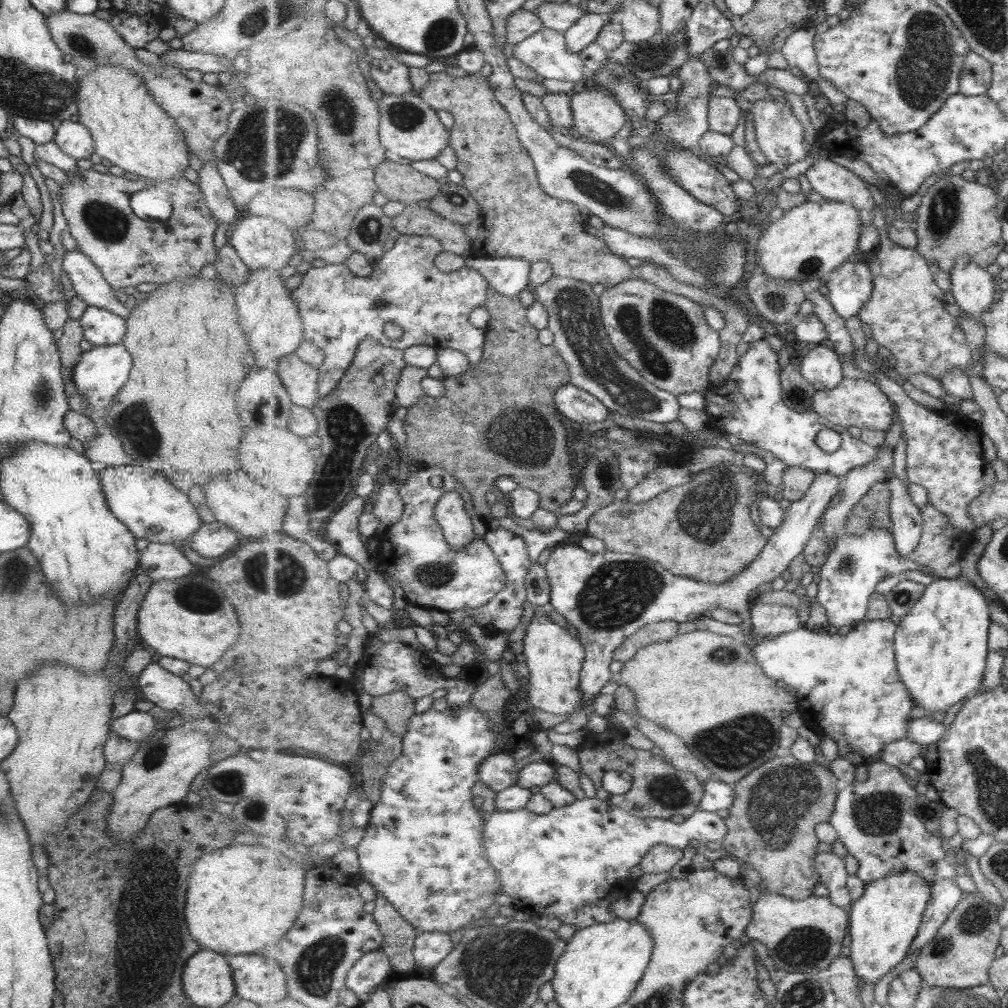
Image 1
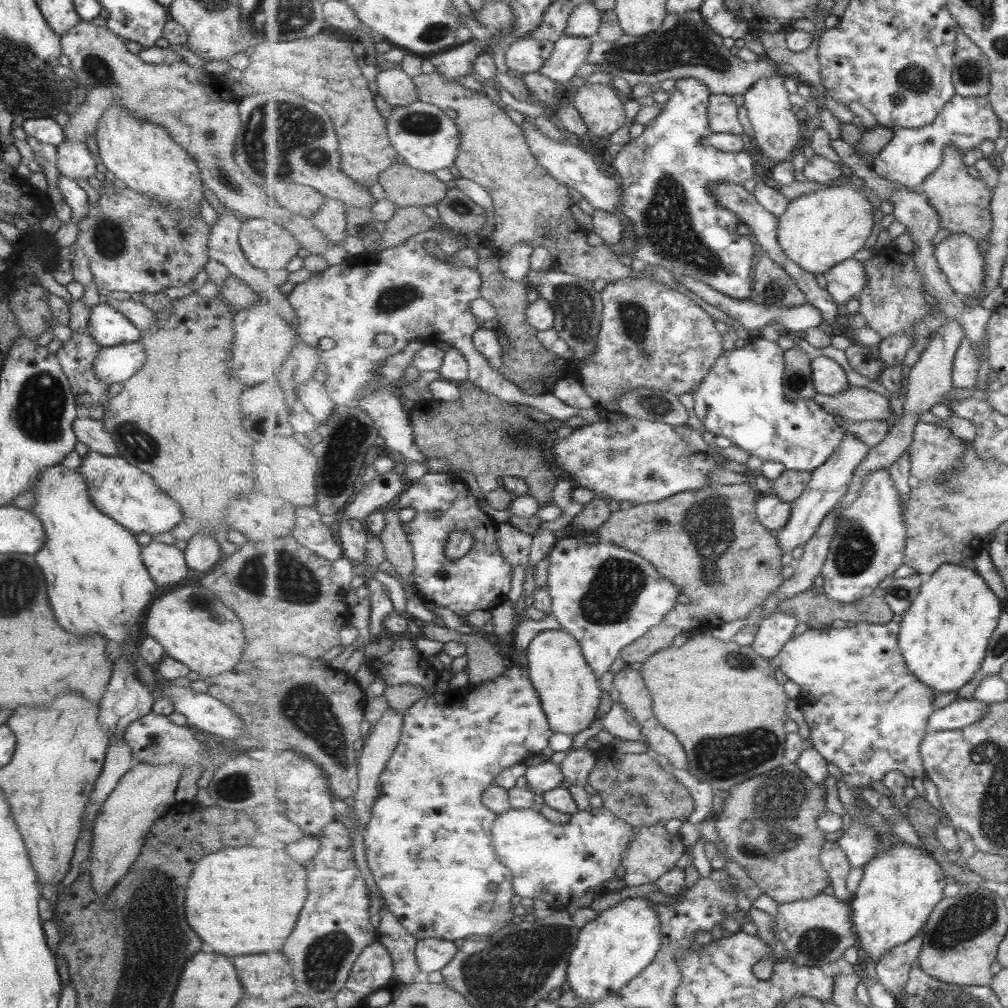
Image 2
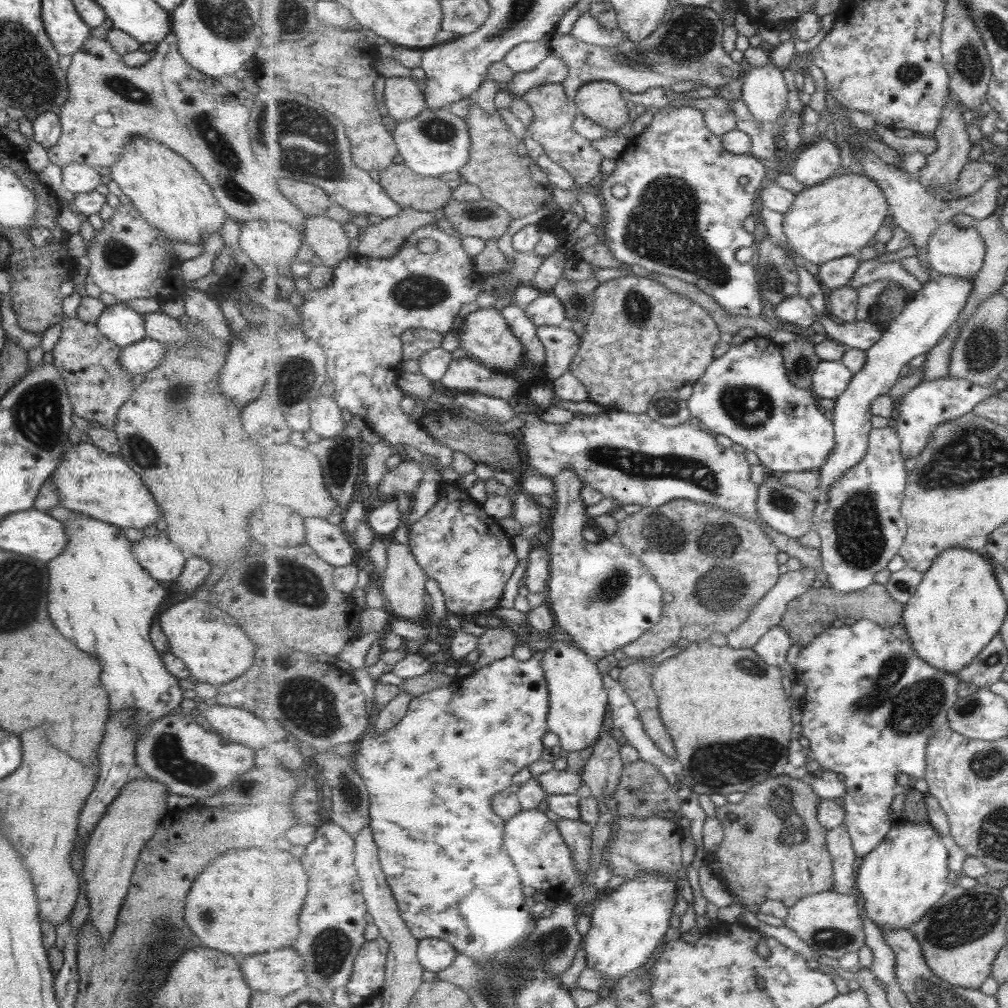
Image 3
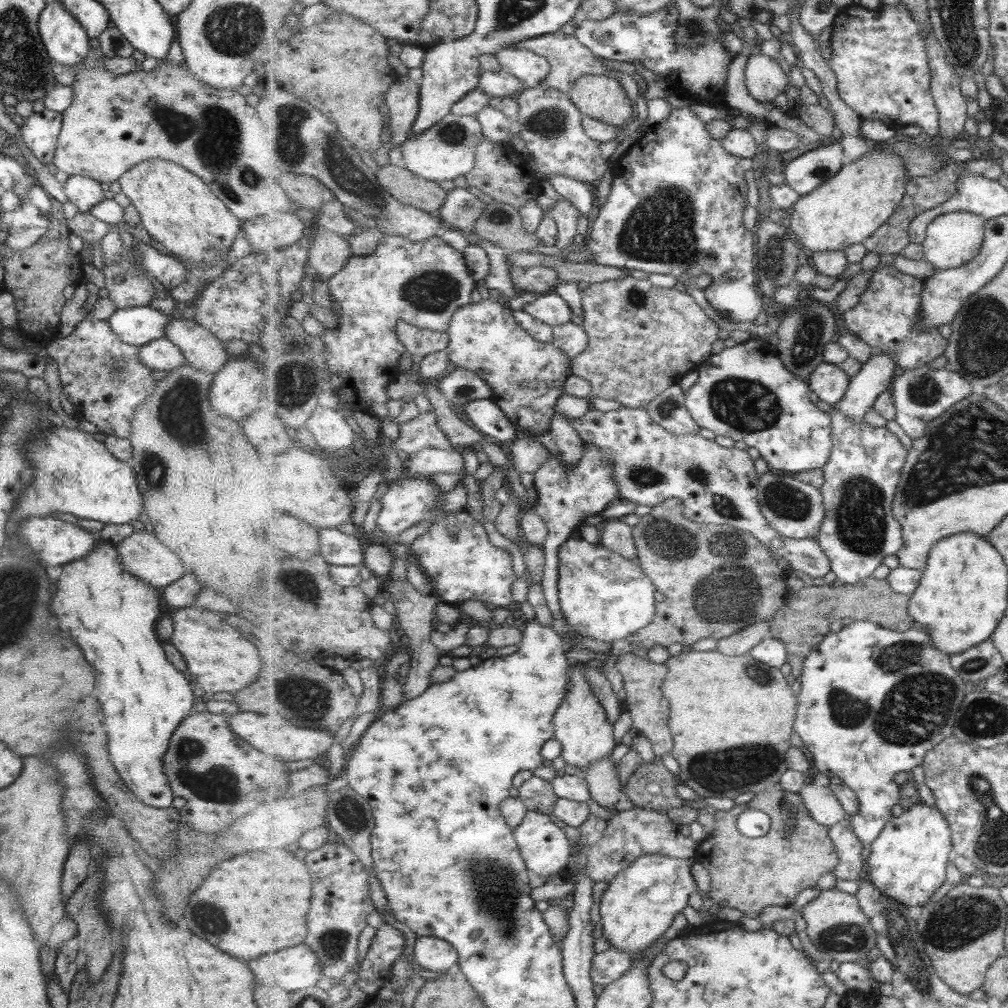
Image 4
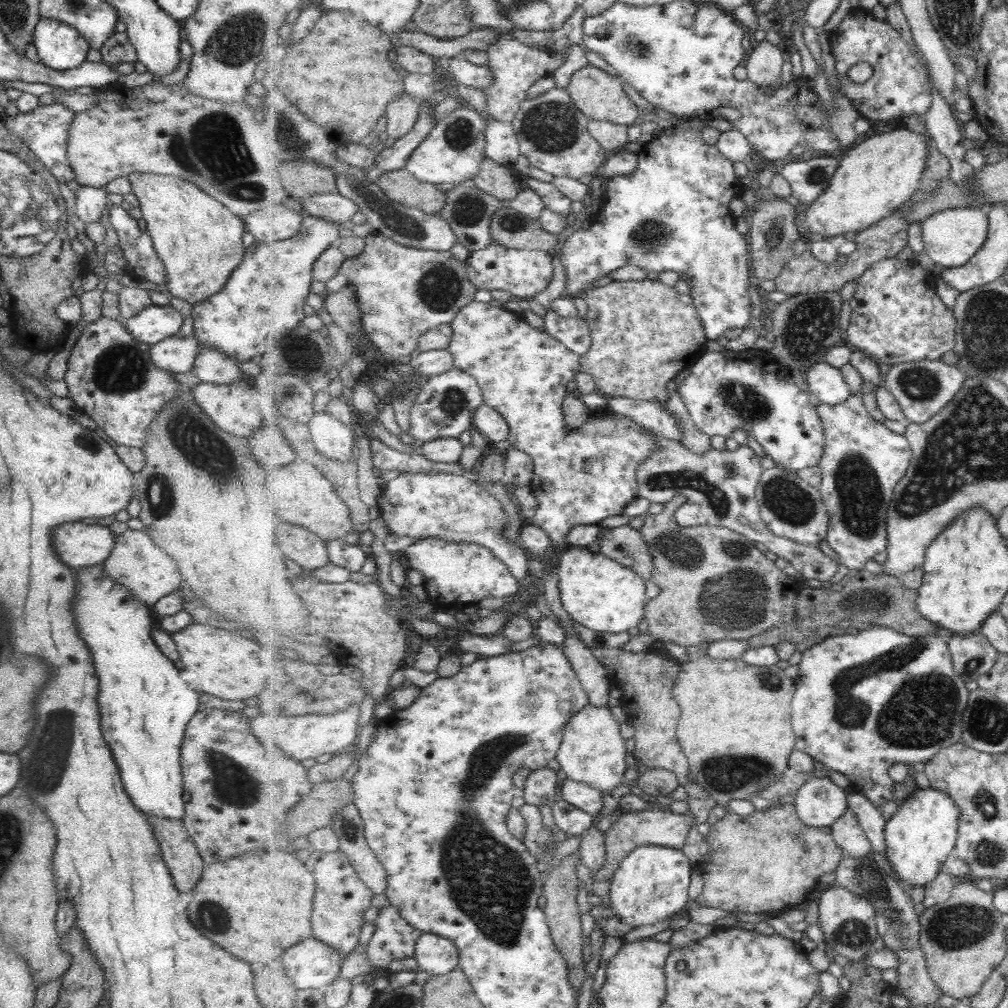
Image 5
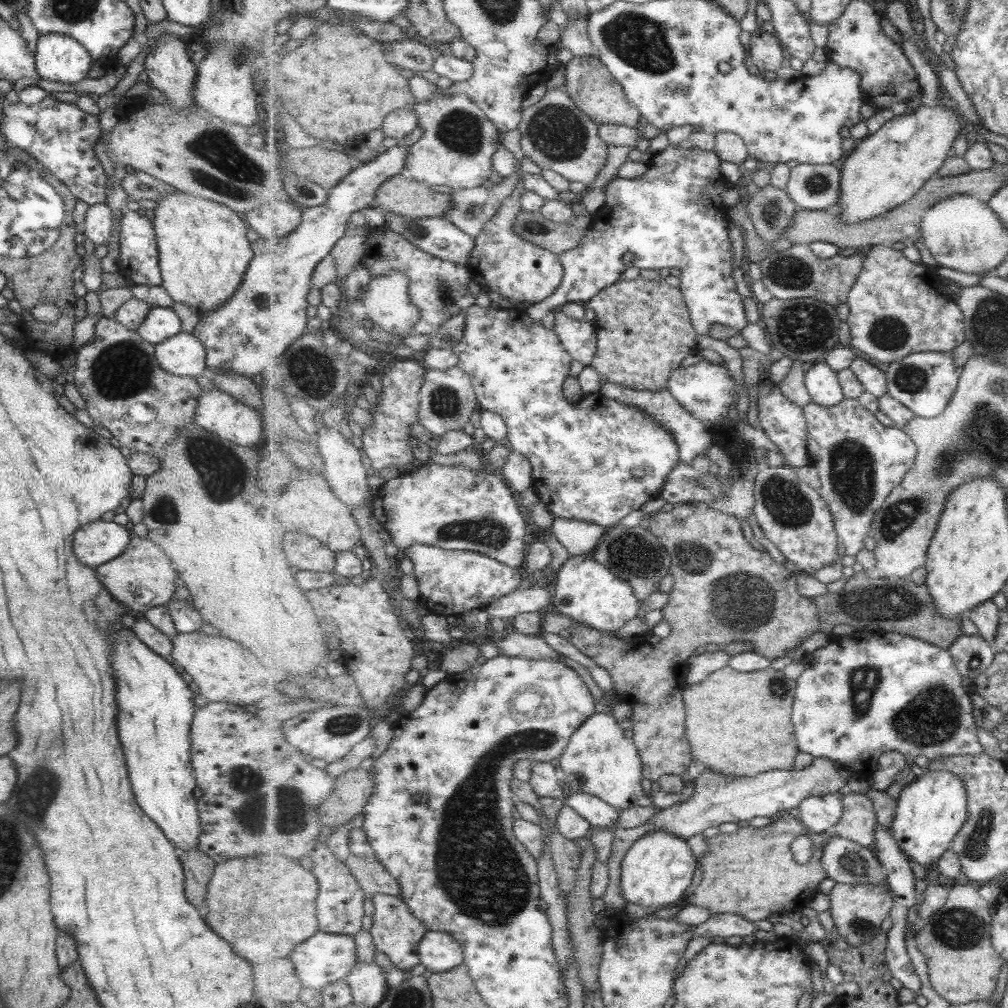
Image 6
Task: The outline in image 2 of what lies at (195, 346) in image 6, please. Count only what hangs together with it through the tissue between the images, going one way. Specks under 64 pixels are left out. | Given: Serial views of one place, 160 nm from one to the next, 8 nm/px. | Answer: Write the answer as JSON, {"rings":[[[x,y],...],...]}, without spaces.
{"rings":[[[135,341],[127,344],[101,347],[94,358],[92,371],[103,384],[124,382],[145,362],[145,353]]]}

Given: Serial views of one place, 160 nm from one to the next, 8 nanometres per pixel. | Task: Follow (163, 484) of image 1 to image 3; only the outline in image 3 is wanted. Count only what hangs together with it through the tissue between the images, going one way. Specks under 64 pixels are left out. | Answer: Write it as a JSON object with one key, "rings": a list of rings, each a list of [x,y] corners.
{"rings":[[[78,442],[76,445],[69,445],[48,480],[55,486],[61,508],[121,530],[143,530],[161,518],[157,503],[143,486],[141,478],[130,470],[119,456],[109,455],[91,443]]]}

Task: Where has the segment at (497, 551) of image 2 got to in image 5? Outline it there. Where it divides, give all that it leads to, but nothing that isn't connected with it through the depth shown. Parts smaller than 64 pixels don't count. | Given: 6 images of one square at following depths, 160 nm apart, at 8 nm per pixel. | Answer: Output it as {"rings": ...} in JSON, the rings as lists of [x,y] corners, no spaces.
{"rings":[[[425,537],[417,540],[403,550],[411,568],[420,571],[424,577],[423,587],[428,599],[437,604],[439,610],[463,610],[467,605],[475,605],[487,598],[505,598],[518,595],[519,579],[492,550],[477,543],[449,542],[444,538]]]}

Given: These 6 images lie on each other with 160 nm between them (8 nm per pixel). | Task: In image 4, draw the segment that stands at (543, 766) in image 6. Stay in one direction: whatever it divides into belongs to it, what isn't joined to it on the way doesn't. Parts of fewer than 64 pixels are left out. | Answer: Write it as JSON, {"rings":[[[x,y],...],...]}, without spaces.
{"rings":[[[533,775],[520,786],[519,797],[528,810],[538,810],[553,817],[558,796],[552,781]]]}

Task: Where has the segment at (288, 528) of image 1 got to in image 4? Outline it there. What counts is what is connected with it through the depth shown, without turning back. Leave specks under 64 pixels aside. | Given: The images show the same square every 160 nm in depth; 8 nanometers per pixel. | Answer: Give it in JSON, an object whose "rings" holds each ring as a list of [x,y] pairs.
{"rings":[[[323,528],[320,531],[320,552],[329,564],[359,566],[365,560],[360,535],[347,535],[341,530]]]}

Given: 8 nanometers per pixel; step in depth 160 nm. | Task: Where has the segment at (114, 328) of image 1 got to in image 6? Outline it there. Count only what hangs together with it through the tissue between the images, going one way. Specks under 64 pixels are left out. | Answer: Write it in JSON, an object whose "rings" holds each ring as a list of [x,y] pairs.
{"rings":[[[151,306],[147,311],[145,320],[136,328],[136,333],[149,344],[159,344],[165,338],[175,336],[179,330],[179,319],[171,307]]]}

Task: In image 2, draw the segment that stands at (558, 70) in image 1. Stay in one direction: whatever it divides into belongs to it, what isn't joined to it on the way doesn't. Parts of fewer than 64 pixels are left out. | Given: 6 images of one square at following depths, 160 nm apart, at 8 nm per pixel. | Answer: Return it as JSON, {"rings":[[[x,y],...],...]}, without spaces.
{"rings":[[[521,39],[509,45],[506,64],[515,73],[539,73],[546,60],[551,57],[555,43],[539,42],[535,39]]]}

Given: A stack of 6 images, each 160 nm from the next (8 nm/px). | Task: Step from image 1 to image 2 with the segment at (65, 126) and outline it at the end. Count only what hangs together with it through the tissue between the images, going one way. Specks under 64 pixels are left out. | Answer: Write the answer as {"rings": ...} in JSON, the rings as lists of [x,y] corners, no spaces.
{"rings":[[[63,139],[56,146],[56,168],[63,182],[95,174],[96,161],[84,142]]]}

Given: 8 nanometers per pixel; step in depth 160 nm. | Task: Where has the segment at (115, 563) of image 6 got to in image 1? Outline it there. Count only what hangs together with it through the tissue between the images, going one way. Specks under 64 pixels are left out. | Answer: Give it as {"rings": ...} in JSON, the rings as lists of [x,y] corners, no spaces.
{"rings":[[[159,542],[149,543],[138,556],[138,564],[149,575],[151,582],[157,580],[173,580],[185,576],[189,573],[193,564],[181,553],[177,547],[170,544],[161,544]]]}

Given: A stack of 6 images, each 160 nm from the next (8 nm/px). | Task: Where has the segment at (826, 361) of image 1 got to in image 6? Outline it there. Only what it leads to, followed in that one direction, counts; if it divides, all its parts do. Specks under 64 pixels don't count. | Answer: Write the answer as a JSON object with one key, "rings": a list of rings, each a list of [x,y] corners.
{"rings":[[[825,360],[808,366],[806,387],[814,402],[823,406],[840,405],[846,397],[838,372]]]}

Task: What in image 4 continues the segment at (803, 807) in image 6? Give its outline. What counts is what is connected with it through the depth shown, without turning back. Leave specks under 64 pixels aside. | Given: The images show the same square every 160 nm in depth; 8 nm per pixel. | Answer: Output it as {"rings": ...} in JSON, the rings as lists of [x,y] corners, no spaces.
{"rings":[[[821,772],[812,773],[814,780],[800,791],[803,802],[818,823],[835,826],[849,814],[833,792],[830,777]]]}

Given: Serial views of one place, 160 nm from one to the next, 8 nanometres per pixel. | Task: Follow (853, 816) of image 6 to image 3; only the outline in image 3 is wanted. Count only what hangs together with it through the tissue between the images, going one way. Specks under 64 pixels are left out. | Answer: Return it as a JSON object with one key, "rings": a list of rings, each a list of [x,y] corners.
{"rings":[[[843,824],[830,829],[827,839],[834,864],[834,890],[841,894],[850,894],[857,884],[855,860],[858,856],[848,827]]]}

